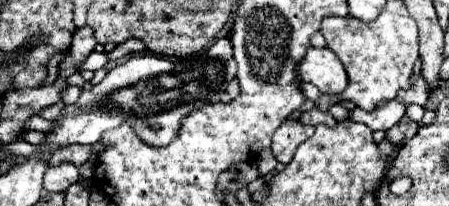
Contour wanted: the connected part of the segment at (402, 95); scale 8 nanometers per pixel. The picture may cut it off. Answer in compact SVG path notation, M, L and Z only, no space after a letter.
M412 75L412 79L410 79L410 89L398 91L396 99L402 101L402 103L428 101L428 95L426 95L426 81L422 79L422 75Z

